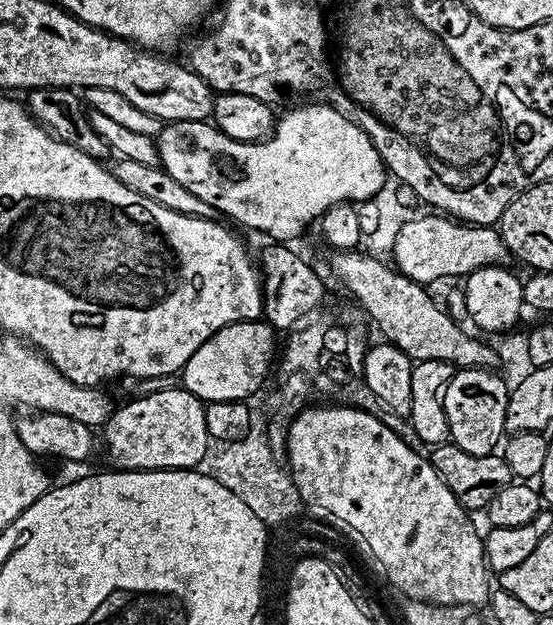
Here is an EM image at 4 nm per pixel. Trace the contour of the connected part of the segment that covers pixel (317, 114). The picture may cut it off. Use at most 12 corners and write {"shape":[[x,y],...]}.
{"shape":[[307,101],[268,138],[207,121],[157,136],[216,212],[291,241],[385,185],[373,141]]}

